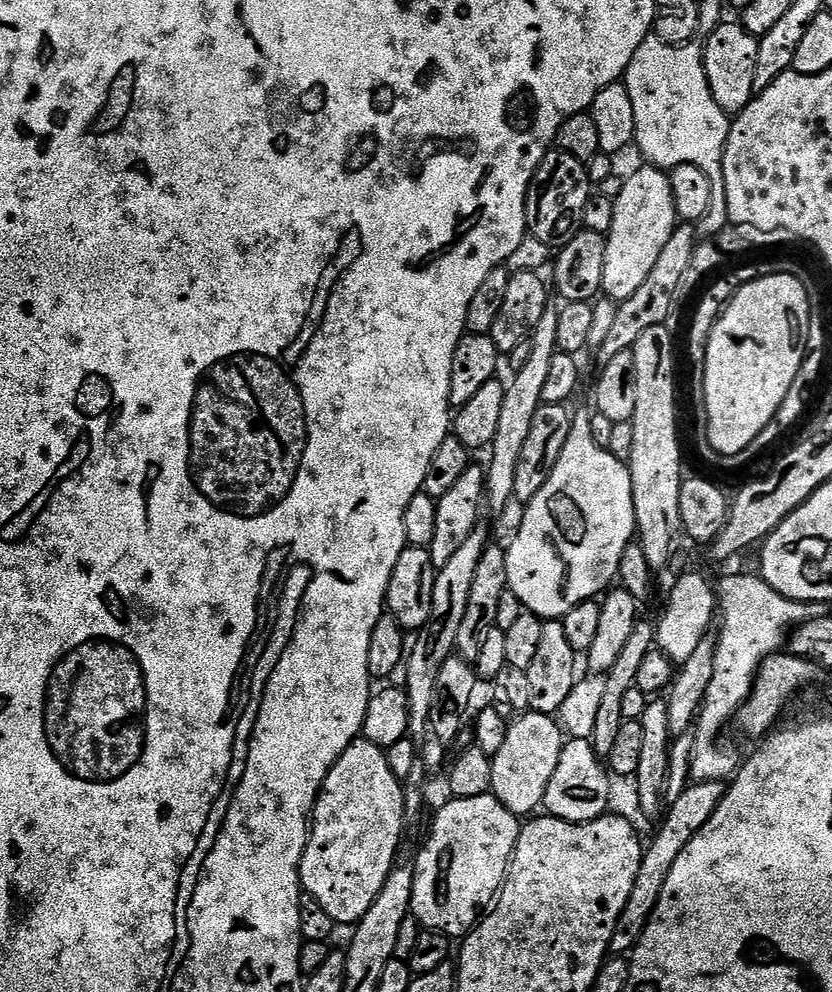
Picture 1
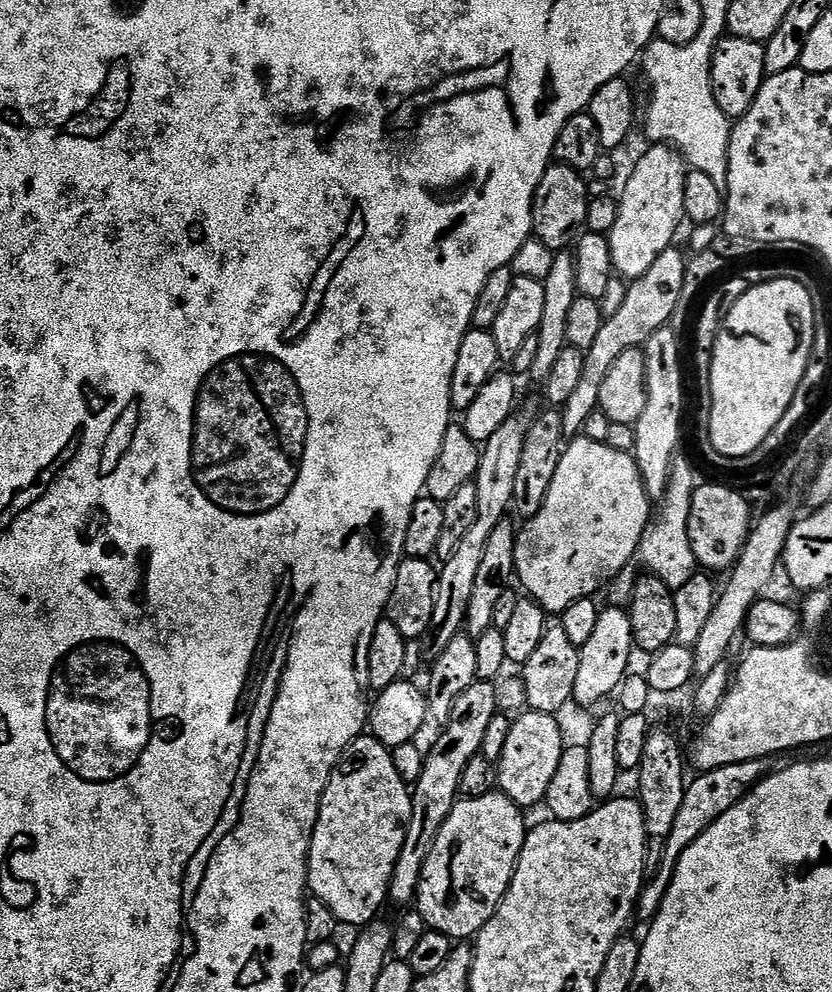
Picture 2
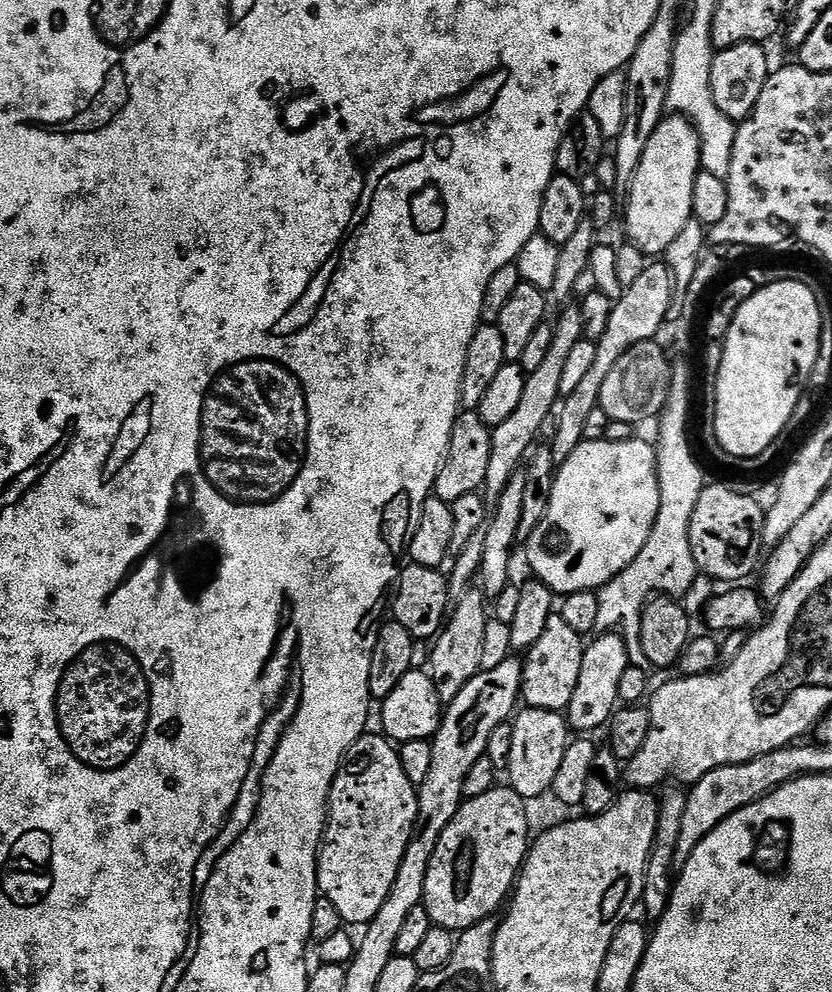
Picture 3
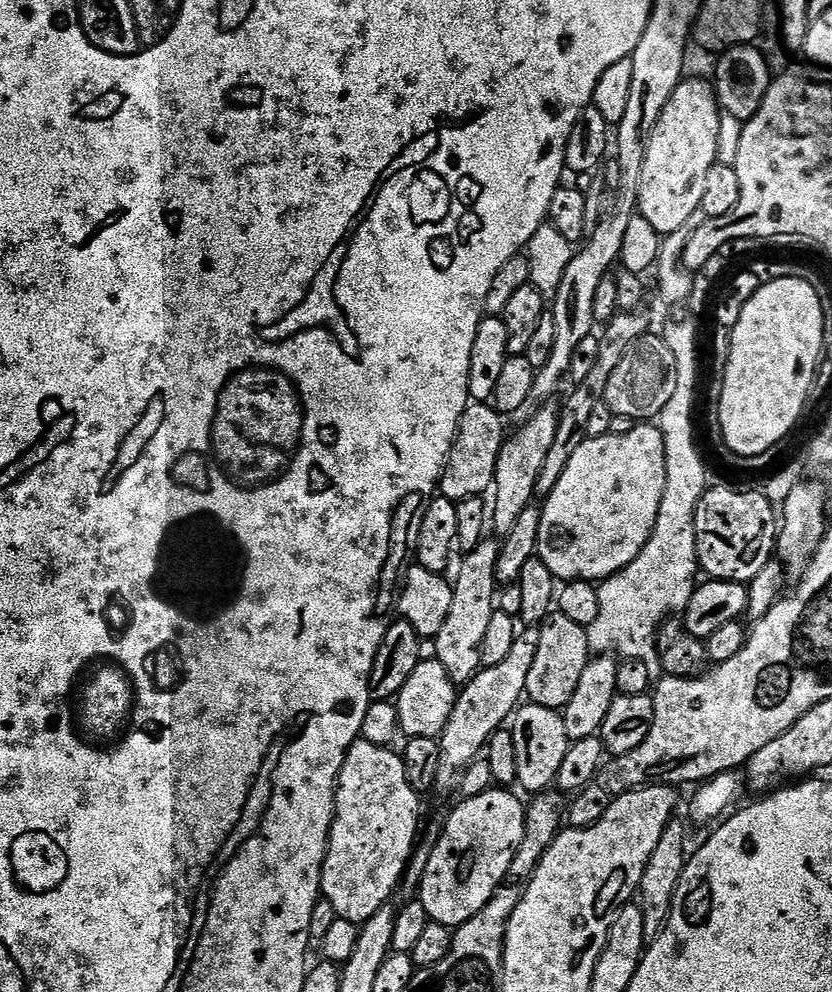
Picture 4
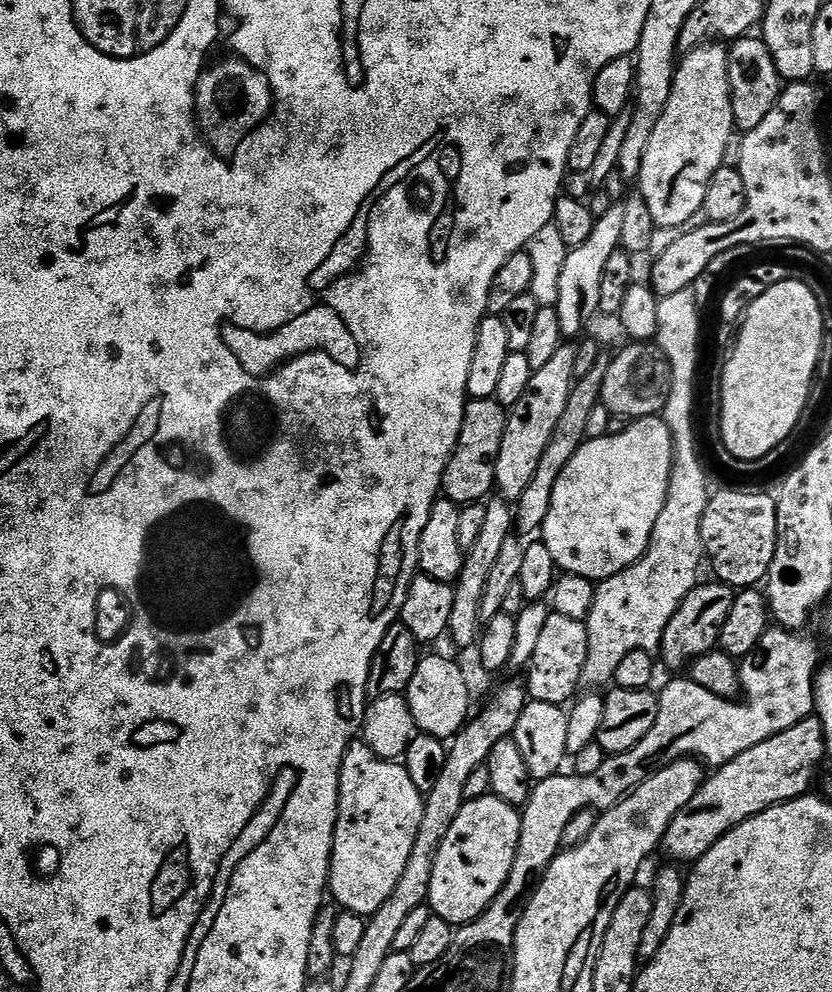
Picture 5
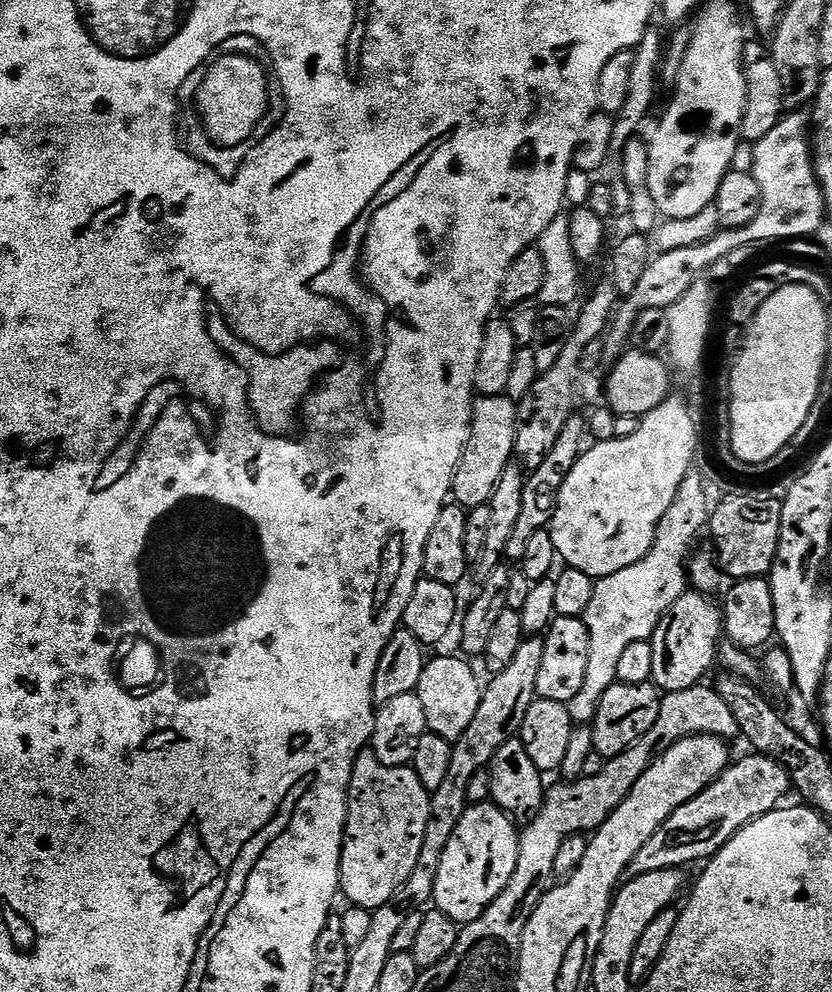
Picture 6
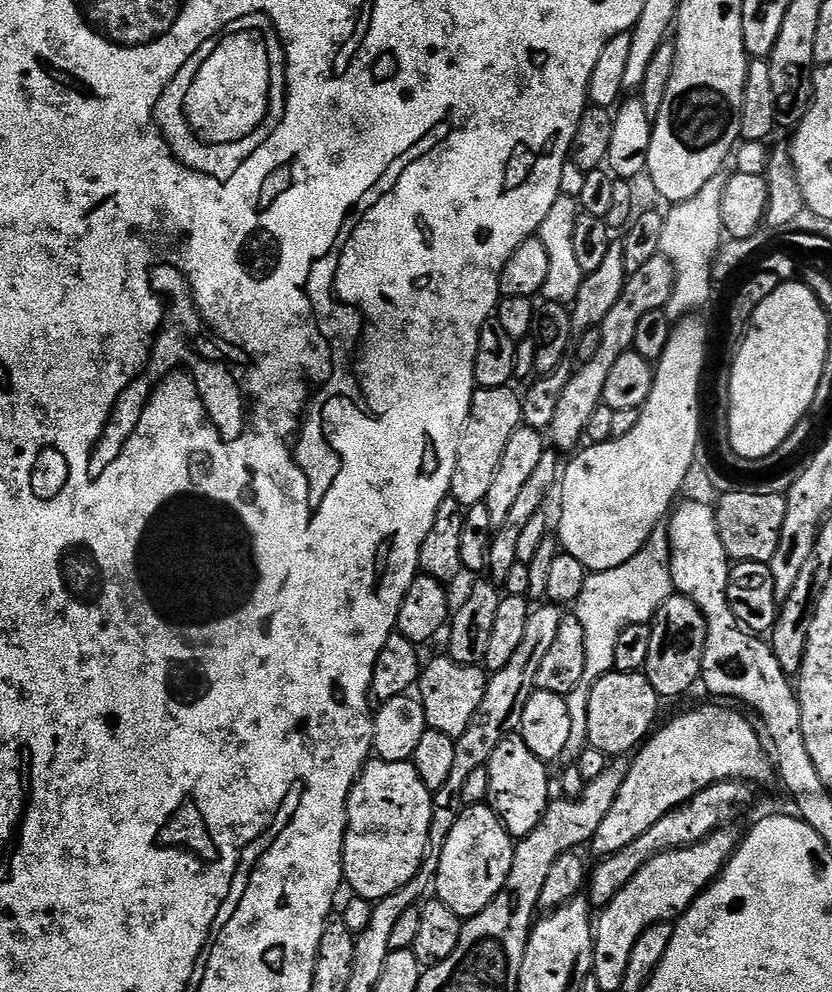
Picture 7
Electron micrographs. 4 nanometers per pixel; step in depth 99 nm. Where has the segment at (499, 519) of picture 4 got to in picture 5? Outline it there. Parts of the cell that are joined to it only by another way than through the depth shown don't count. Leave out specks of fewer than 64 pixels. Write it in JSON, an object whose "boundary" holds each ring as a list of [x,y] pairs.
{"boundary":[[[572,342],[561,343],[559,350],[541,369],[533,371],[530,386],[526,386],[526,394],[508,412],[506,430],[502,434],[502,447],[498,450],[496,463],[495,491],[499,499],[515,502],[522,498],[526,486],[534,479],[538,470],[538,461],[546,454],[546,446],[550,446],[550,438],[554,438],[554,429],[562,414],[566,411],[566,401],[570,399],[570,390],[577,379],[574,374],[574,358],[577,345]]]}

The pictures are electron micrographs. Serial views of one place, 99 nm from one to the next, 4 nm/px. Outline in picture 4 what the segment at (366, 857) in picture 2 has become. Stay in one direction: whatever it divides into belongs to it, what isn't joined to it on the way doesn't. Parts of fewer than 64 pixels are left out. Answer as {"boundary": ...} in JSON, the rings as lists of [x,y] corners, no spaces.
{"boundary":[[[363,738],[355,740],[336,779],[336,816],[328,835],[324,865],[320,867],[320,891],[323,899],[334,906],[339,919],[358,925],[378,914],[381,906],[393,899],[392,891],[401,887],[404,871],[418,844],[416,831],[420,828],[421,797],[406,778],[403,755],[392,751],[391,747],[374,745]]]}

